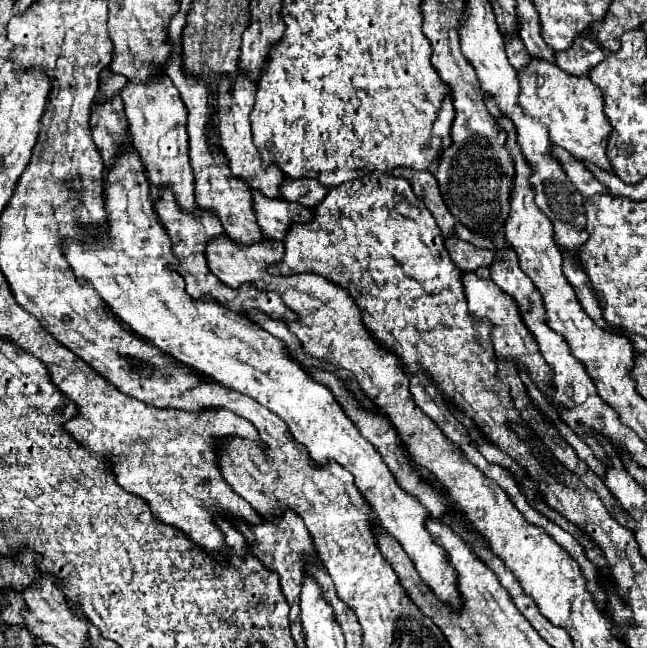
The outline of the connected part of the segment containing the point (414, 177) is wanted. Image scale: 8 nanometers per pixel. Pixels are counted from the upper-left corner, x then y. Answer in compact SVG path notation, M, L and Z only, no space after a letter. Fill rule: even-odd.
M396 168L396 170L392 170L392 174L400 176L400 178L406 178L412 184L412 190L426 204L426 208L432 212L432 216L436 218L436 222L438 222L444 236L454 232L454 216L450 214L450 210L442 202L436 178L434 178L434 174L430 170Z

